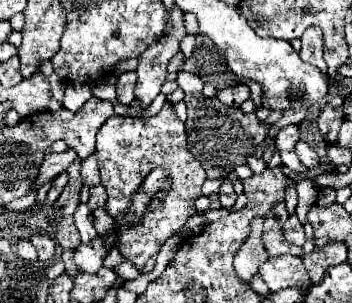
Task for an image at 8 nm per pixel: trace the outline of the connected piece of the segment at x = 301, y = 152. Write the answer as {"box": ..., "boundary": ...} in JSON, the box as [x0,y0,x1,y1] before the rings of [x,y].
{"box":[296,141,318,169],"boundary":[[[298,141],[298,145],[296,145],[296,153],[298,153],[300,161],[302,161],[308,169],[314,169],[314,167],[318,165],[318,155],[316,155],[316,151],[314,151],[308,143]]]}

